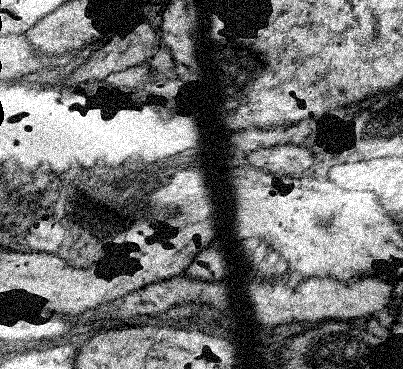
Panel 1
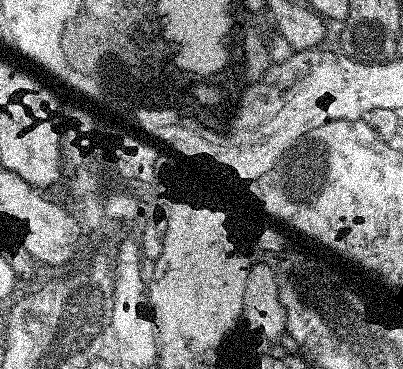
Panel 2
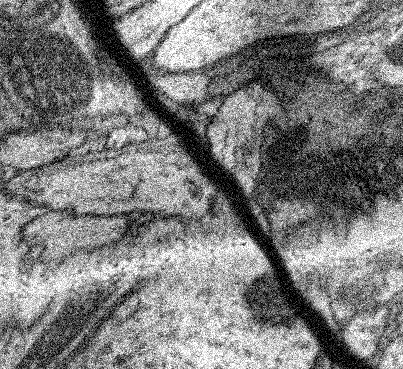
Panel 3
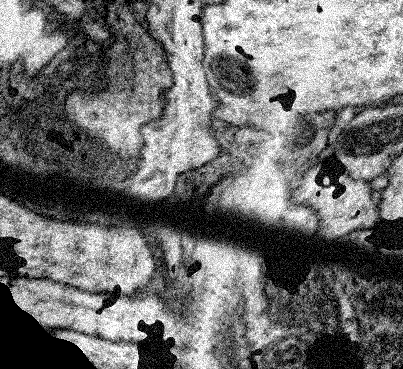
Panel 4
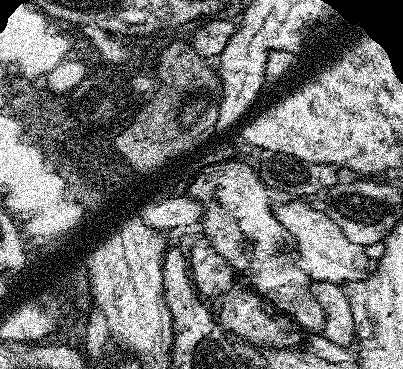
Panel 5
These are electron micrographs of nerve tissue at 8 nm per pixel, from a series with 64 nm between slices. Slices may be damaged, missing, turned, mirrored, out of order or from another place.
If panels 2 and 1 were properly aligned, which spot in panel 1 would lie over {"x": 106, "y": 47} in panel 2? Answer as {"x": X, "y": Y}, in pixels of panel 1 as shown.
{"x": 85, "y": 231}

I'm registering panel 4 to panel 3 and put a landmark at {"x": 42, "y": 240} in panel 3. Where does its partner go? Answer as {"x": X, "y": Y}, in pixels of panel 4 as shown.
{"x": 373, "y": 203}

